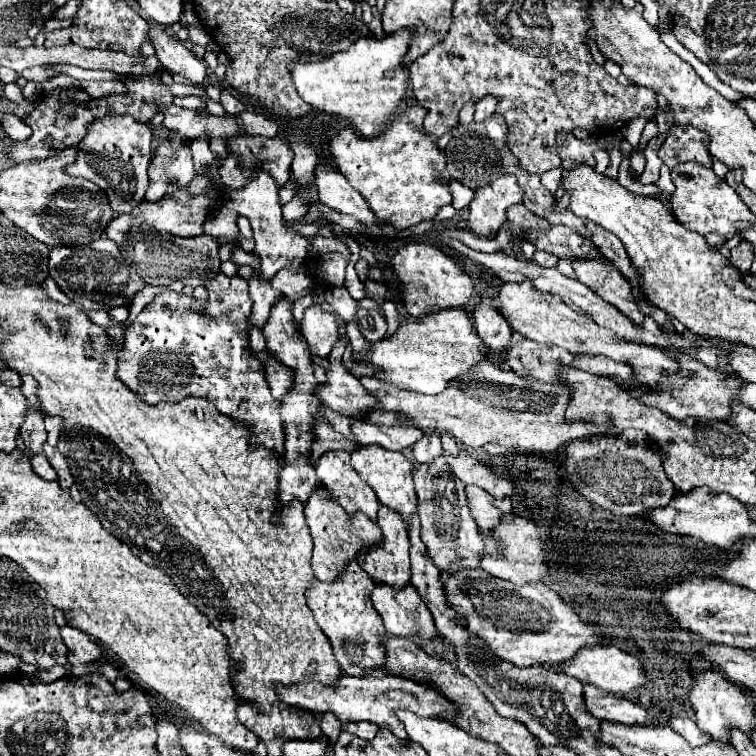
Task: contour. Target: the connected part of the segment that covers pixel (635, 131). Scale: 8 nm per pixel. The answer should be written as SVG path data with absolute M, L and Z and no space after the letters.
M636 117L626 123L623 127L624 139L628 141L632 146L636 146L641 137L641 133L644 129L644 125L649 119L644 117Z

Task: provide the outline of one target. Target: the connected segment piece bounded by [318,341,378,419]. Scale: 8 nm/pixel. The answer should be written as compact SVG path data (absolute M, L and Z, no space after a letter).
M338 341L338 345L330 353L330 369L328 369L328 383L318 387L318 397L330 409L344 413L352 419L366 419L370 411L378 405L378 399L362 387L358 377L354 377L346 367L342 367L340 357L344 355L348 343Z

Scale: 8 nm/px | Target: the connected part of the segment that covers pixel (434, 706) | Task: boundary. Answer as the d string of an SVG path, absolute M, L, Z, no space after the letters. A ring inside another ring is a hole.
M366 673L364 677L356 679L350 675L342 675L342 681L334 685L334 689L318 685L318 681L308 681L306 685L292 685L290 689L282 689L282 699L288 701L292 707L302 707L310 713L324 715L324 713L334 713L340 721L370 721L376 723L378 727L390 729L398 739L408 739L402 721L396 717L396 709L406 709L416 713L418 717L426 719L452 719L458 715L458 709L452 701L448 701L440 691L428 691L420 683L406 679L406 677L378 677L378 673Z

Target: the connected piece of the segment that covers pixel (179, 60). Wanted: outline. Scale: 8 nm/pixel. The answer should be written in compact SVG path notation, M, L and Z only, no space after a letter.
M150 27L148 29L148 39L152 47L156 49L156 57L160 63L170 69L172 73L182 73L196 85L200 85L206 77L206 65L194 57L194 53L182 45L174 35L166 29L160 27Z

